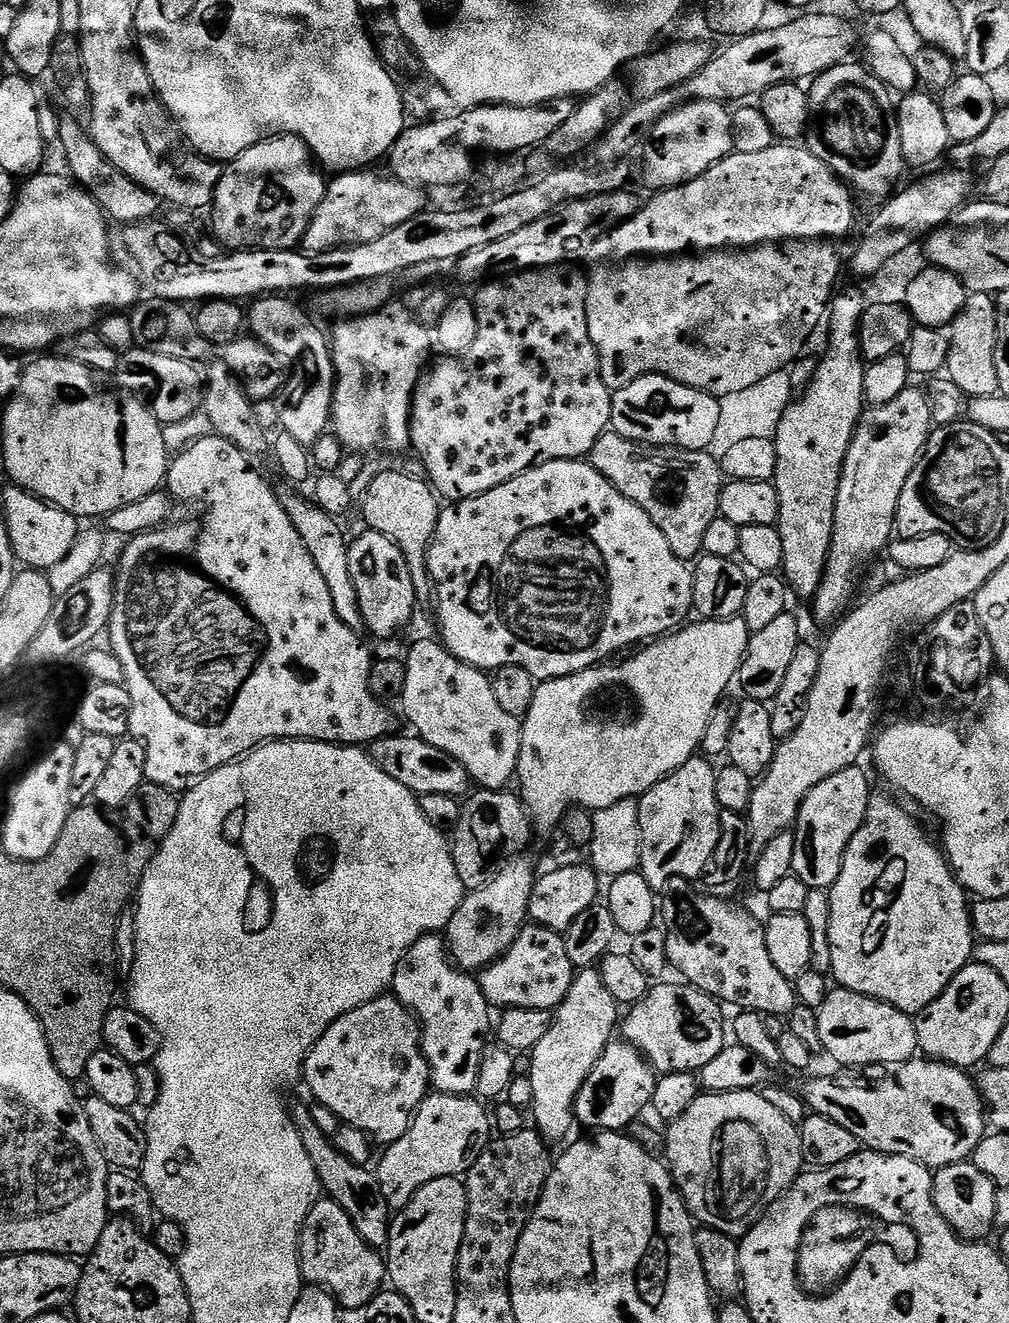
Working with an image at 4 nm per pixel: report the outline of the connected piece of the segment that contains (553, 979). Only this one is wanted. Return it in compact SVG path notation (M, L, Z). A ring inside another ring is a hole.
M525 925L518 938L504 955L488 965L479 977L483 996L491 1007L542 1009L559 1007L570 990L576 969L566 954L563 935L540 925Z

